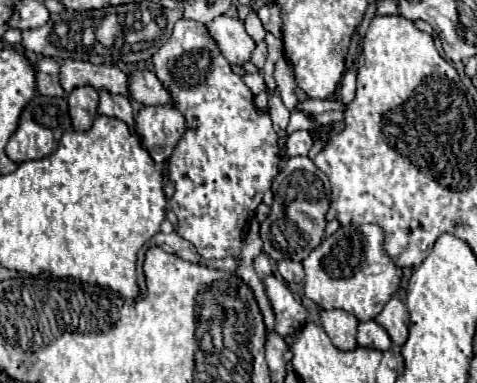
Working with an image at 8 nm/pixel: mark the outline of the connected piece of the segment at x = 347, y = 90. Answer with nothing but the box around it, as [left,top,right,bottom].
[339,70,355,104]

